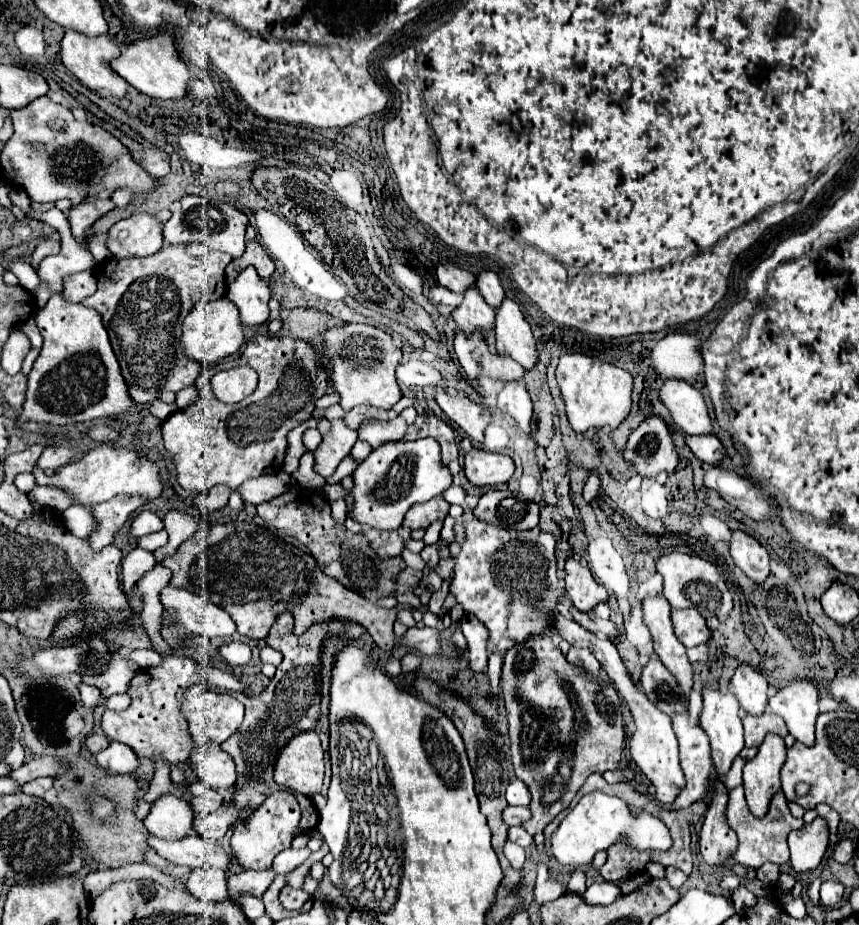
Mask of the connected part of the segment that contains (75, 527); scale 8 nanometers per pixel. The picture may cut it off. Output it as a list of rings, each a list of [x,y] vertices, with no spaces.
[[[74,504],[74,506],[66,508],[62,512],[62,516],[64,516],[66,528],[82,540],[86,540],[86,536],[90,536],[90,530],[94,530],[94,518],[90,516],[88,506],[76,506]]]

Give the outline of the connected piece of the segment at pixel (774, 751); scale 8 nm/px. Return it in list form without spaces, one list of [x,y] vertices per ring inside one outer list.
[[[766,736],[756,758],[744,766],[744,792],[748,808],[762,818],[768,812],[772,796],[780,790],[780,768],[786,762],[786,744],[780,736]]]

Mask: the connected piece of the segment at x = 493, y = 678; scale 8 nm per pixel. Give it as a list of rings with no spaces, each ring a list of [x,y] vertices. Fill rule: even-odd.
[[[490,656],[490,662],[488,662],[488,682],[490,682],[490,692],[492,696],[498,694],[498,680],[500,680],[500,668],[502,668],[502,656]]]

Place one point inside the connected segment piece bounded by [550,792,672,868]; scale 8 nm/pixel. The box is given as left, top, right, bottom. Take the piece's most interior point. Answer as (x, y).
(598, 821)

